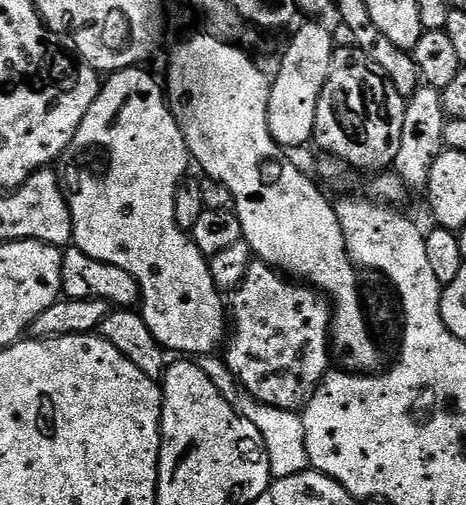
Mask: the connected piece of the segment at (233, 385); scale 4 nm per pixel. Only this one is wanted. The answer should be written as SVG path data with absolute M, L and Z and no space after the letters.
M221 355L200 356L197 357L196 362L202 367L204 374L208 374L208 378L212 378L216 390L220 390L220 394L224 394L224 398L231 406L245 420L252 422L252 426L256 426L256 430L261 436L266 450L270 475L274 480L288 478L292 474L300 474L310 468L308 450L304 442L304 426L302 425L302 417L298 412L280 410L276 406L268 406L258 400L254 400L242 389L241 384L238 383L238 380L232 374L232 370L228 370L225 359Z

